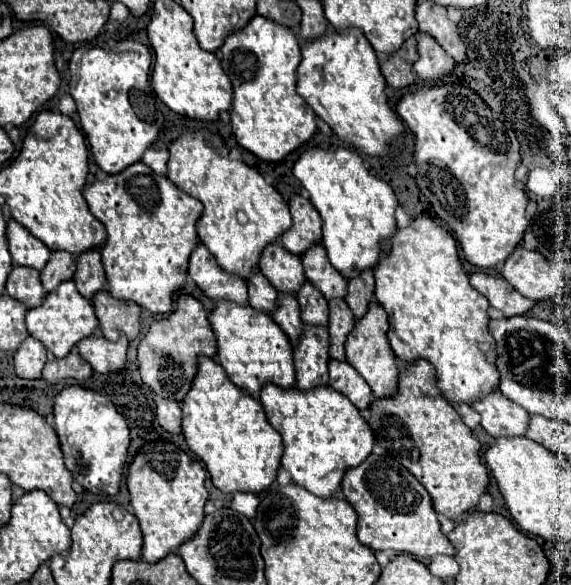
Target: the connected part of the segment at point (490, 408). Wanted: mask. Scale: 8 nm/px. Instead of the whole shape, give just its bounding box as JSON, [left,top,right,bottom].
[471,389,529,437]

